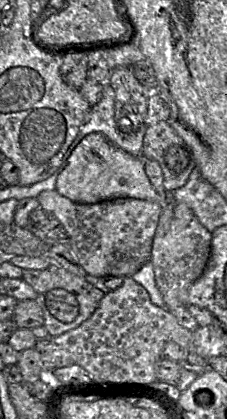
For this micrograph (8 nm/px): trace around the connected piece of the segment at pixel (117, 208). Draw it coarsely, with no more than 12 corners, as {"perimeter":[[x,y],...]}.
{"perimeter":[[55,189],[39,207],[66,230],[87,274],[150,261],[155,201],[78,204]]}

